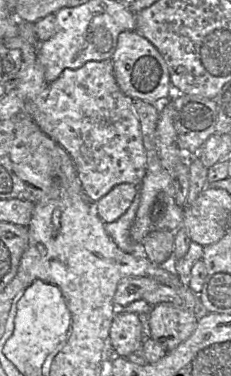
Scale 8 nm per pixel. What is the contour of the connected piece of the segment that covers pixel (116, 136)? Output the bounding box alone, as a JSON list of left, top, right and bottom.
[30,59,147,202]

